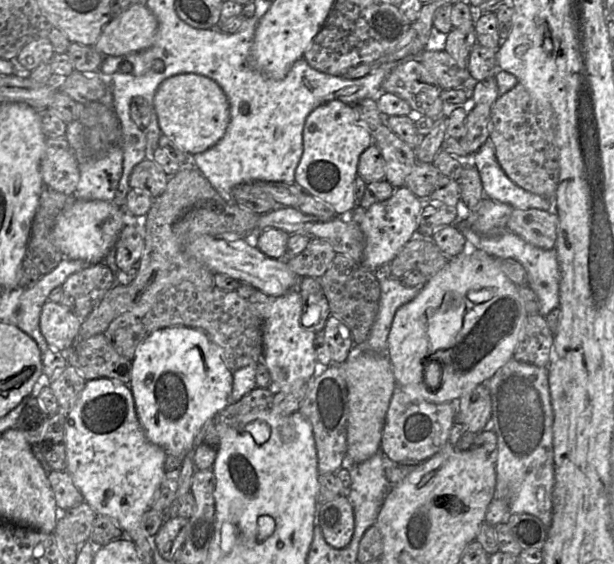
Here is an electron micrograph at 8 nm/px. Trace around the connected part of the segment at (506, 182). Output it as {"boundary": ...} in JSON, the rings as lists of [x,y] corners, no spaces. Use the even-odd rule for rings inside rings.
{"boundary":[[[488,140],[475,152],[470,159],[480,174],[486,198],[508,204],[513,209],[552,210],[554,199],[550,200],[529,192],[515,184],[504,172],[495,156],[493,142]]]}

